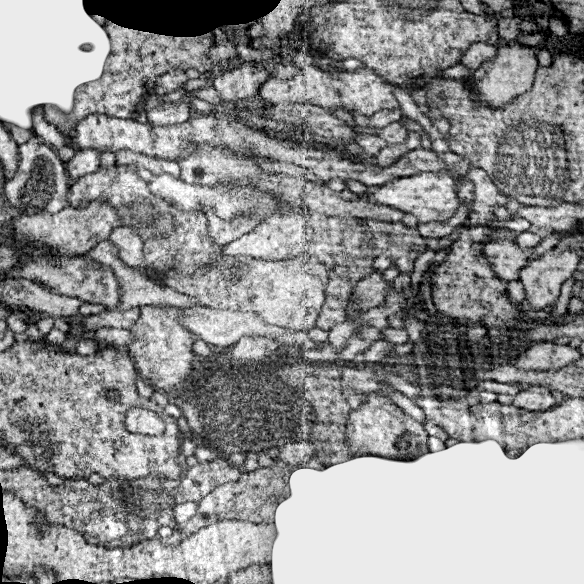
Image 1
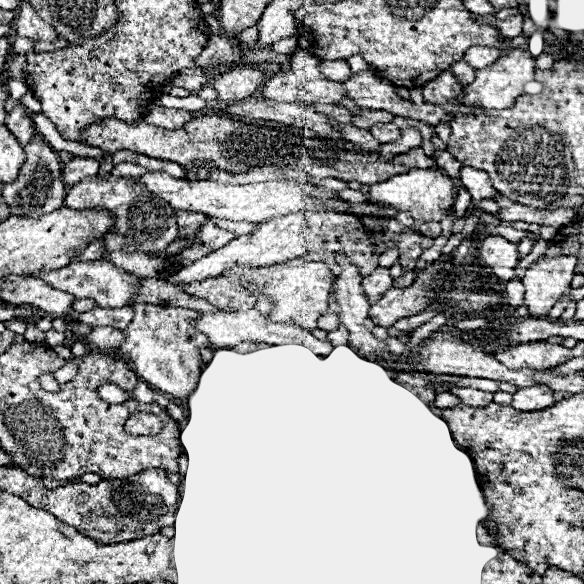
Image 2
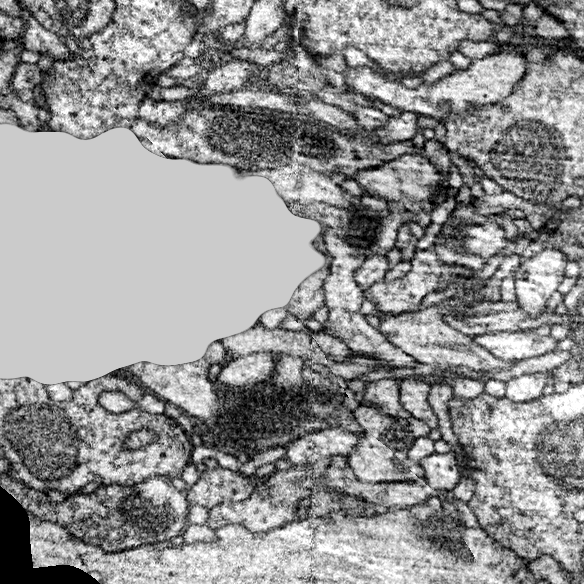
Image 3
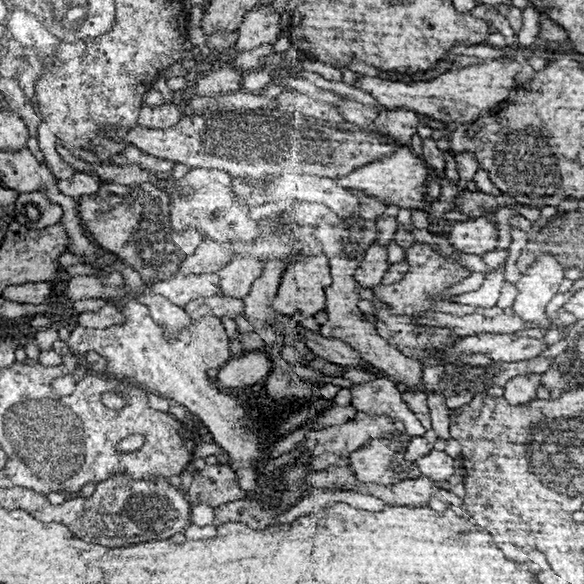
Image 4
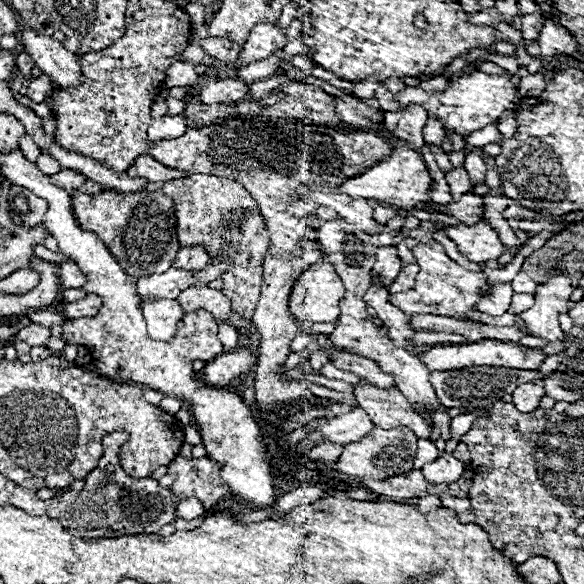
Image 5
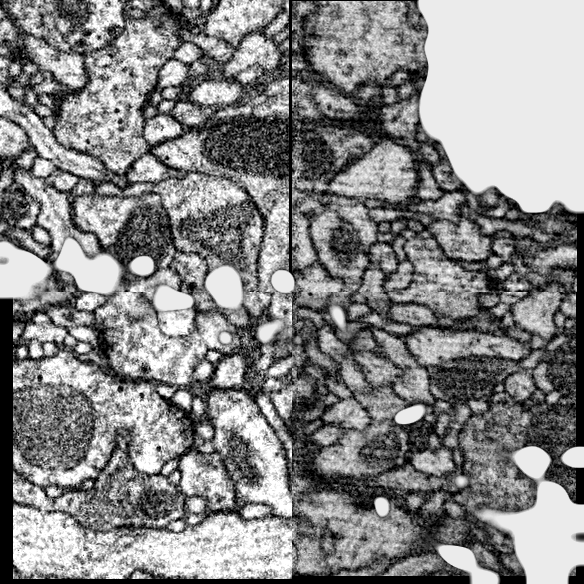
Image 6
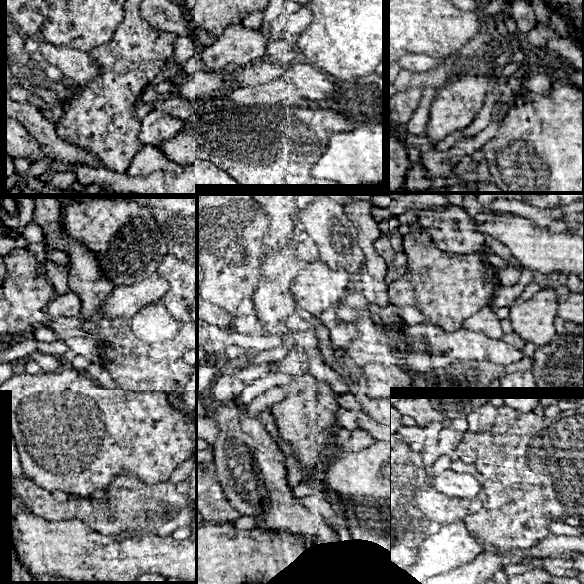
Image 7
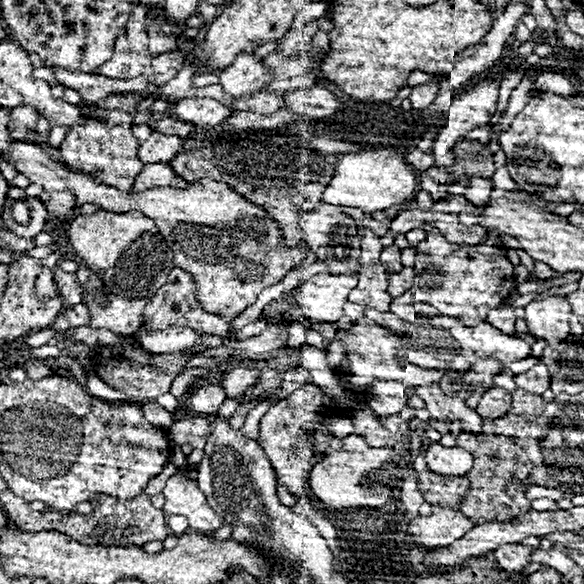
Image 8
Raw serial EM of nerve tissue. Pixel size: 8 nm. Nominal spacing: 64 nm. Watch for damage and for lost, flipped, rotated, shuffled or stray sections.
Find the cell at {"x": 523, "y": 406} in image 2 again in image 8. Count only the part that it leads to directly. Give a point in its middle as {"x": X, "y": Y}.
{"x": 536, "y": 381}

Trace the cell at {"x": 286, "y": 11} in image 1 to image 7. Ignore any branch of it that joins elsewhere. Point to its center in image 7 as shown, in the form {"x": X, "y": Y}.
{"x": 238, "y": 45}

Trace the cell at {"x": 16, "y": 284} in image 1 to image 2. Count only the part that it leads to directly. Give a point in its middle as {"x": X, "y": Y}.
{"x": 20, "y": 291}

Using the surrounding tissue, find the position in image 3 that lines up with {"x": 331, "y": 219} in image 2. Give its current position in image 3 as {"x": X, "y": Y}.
{"x": 324, "y": 209}

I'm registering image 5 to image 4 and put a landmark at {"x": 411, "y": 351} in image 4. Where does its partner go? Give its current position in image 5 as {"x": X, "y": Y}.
{"x": 420, "y": 359}

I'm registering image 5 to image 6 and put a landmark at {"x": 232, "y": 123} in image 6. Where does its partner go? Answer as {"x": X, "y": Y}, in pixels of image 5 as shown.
{"x": 235, "y": 123}

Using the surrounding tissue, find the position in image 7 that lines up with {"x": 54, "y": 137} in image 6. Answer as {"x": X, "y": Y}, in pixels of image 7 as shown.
{"x": 53, "y": 131}

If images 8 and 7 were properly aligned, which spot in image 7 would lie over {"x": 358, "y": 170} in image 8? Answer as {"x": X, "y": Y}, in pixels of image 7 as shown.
{"x": 341, "y": 145}

